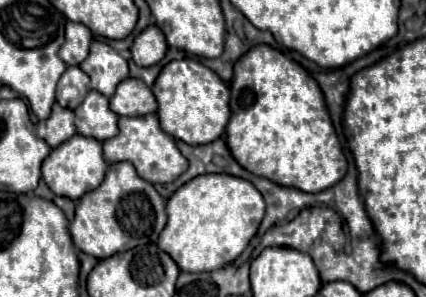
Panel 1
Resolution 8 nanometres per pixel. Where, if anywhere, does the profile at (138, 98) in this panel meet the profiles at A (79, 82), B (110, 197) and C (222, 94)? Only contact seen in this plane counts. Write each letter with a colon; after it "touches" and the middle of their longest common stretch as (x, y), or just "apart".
A: apart
B: apart
C: touches (155, 99)

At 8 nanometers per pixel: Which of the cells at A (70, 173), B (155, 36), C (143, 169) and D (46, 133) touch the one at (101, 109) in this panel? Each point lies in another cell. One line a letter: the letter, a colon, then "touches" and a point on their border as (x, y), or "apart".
A: touches (90, 137)
B: apart
C: touches (117, 133)
D: touches (74, 121)

